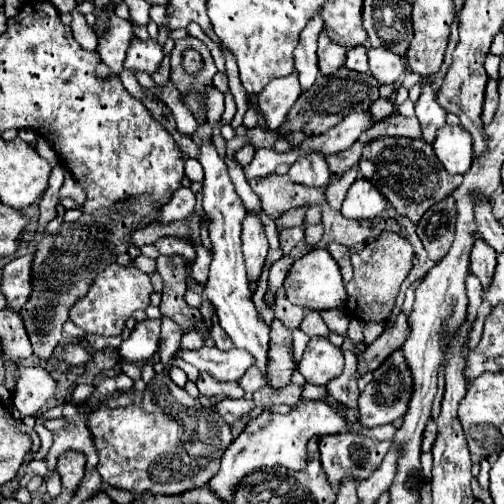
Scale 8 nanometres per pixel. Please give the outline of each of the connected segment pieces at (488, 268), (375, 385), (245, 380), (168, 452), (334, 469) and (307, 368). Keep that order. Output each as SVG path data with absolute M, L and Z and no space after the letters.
M478 238L474 248L472 248L470 260L472 260L472 272L474 272L474 276L486 288L488 280L492 280L492 272L496 268L496 252L484 240Z
M392 352L388 360L372 374L372 382L366 386L366 390L358 398L358 422L362 428L374 428L382 424L390 424L396 418L402 418L408 410L408 400L412 396L412 378L408 372L408 366L404 364L402 352Z
M252 366L252 368L238 380L238 384L240 384L246 392L256 392L256 390L260 390L260 388L266 386L266 380L264 380L264 374L262 374L256 366Z
M156 374L144 392L128 390L106 400L88 420L88 428L96 442L100 462L98 472L102 480L112 488L130 490L134 494L162 494L174 496L186 490L206 486L206 482L216 474L220 466L220 456L232 442L230 426L216 414L216 410L206 408L200 400L190 398L188 392L168 378L168 374Z
M352 432L322 436L320 438L322 468L324 468L324 472L326 472L332 486L340 486L340 482L344 478L354 478L354 480L362 482L362 480L366 480L368 476L372 476L376 472L376 468L382 464L386 452L390 450L390 446L392 446L392 442L380 442L380 440L372 440L368 436L352 434Z
M310 338L302 360L298 362L298 372L308 384L326 386L332 378L340 376L344 368L342 350L330 344L328 338Z

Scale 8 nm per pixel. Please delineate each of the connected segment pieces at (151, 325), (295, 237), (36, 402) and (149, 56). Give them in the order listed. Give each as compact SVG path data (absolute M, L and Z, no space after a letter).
M142 320L134 326L130 336L120 346L120 356L128 362L146 362L158 350L158 336L160 336L160 322L158 320Z
M292 226L292 228L280 228L278 232L280 238L280 248L282 248L282 256L288 256L290 250L304 240L304 230L300 226Z
M20 368L14 380L14 408L26 416L38 414L56 392L56 380L44 368Z
M132 36L130 48L126 50L124 68L134 74L138 74L138 72L154 74L160 68L162 60L164 60L164 50L156 40L152 40L152 38L140 40L138 36Z

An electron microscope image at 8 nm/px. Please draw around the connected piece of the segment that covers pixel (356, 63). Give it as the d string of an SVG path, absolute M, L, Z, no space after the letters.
M356 46L348 50L348 58L346 58L346 66L358 72L368 72L368 56L366 56L366 48L364 46Z

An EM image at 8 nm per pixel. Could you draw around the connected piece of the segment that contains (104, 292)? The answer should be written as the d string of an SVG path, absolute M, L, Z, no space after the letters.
M110 264L108 270L100 272L100 276L96 276L88 294L72 306L70 320L76 326L84 328L88 334L118 336L120 330L124 330L126 320L138 308L150 306L150 294L152 294L152 284L150 284L150 278L144 272L140 272L136 266L124 268L120 264Z

